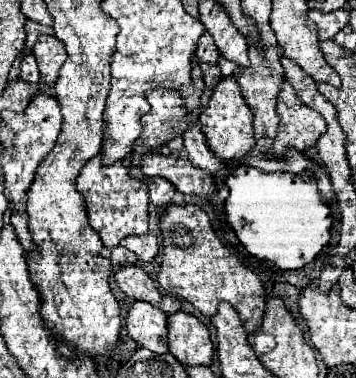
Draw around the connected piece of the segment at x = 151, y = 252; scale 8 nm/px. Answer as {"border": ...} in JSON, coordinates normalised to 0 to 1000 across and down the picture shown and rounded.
{"border":[[[365,622],[365,627],[348,627],[337,648],[371,664],[393,690],[421,690],[444,669],[444,632],[433,622],[399,622],[399,627]]]}

